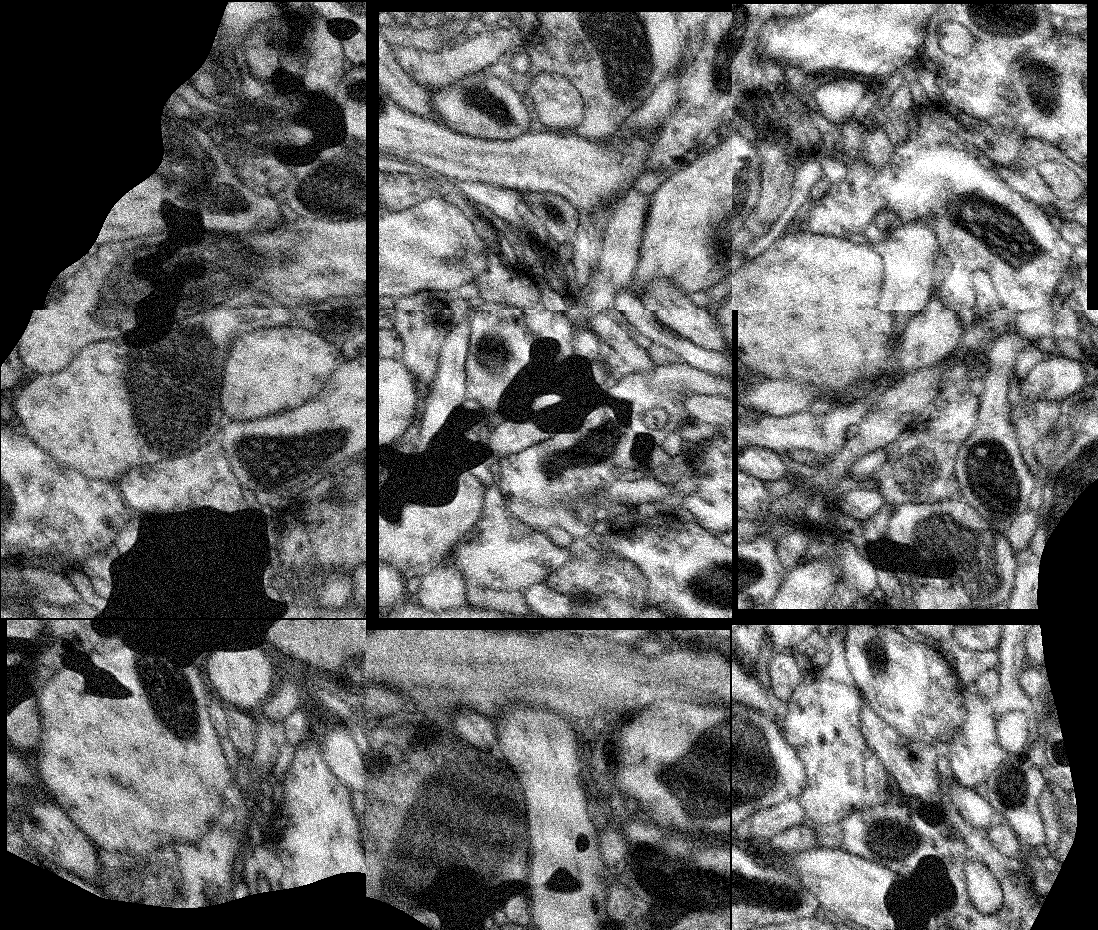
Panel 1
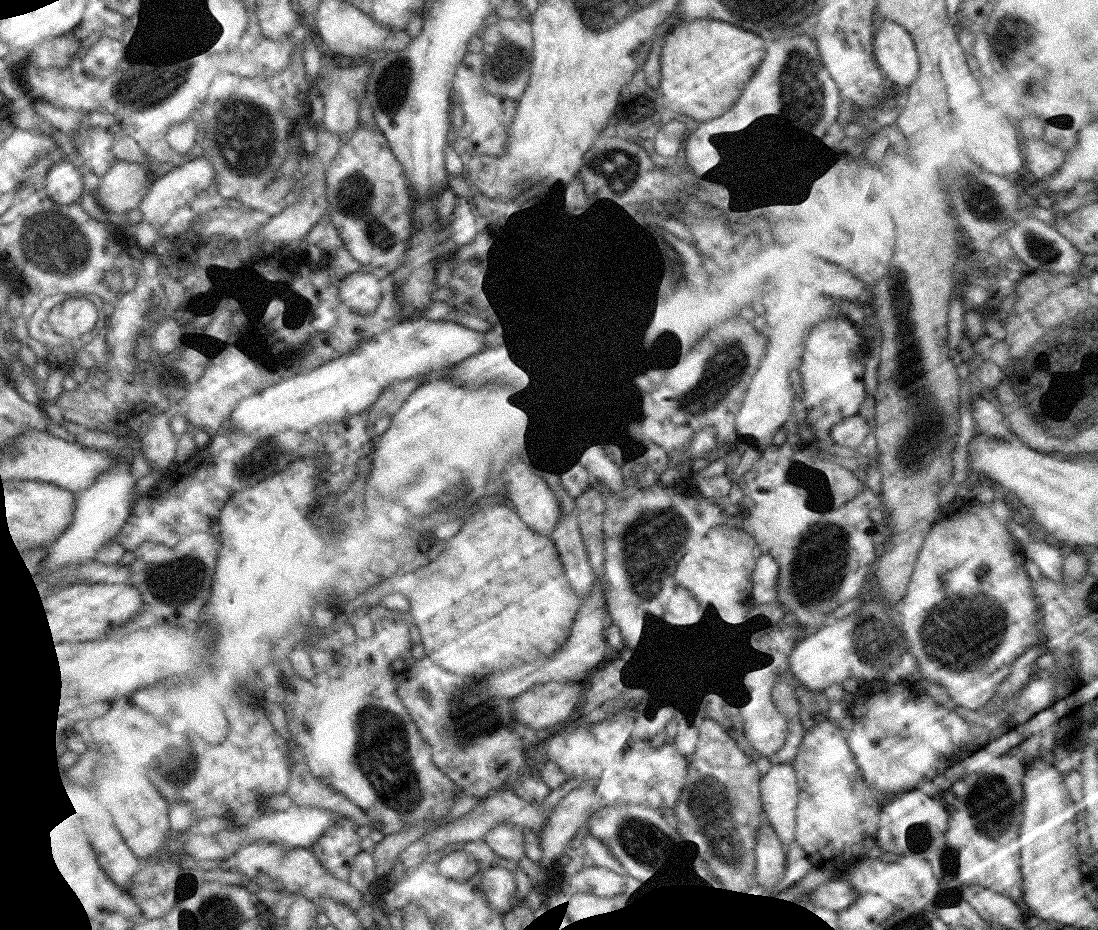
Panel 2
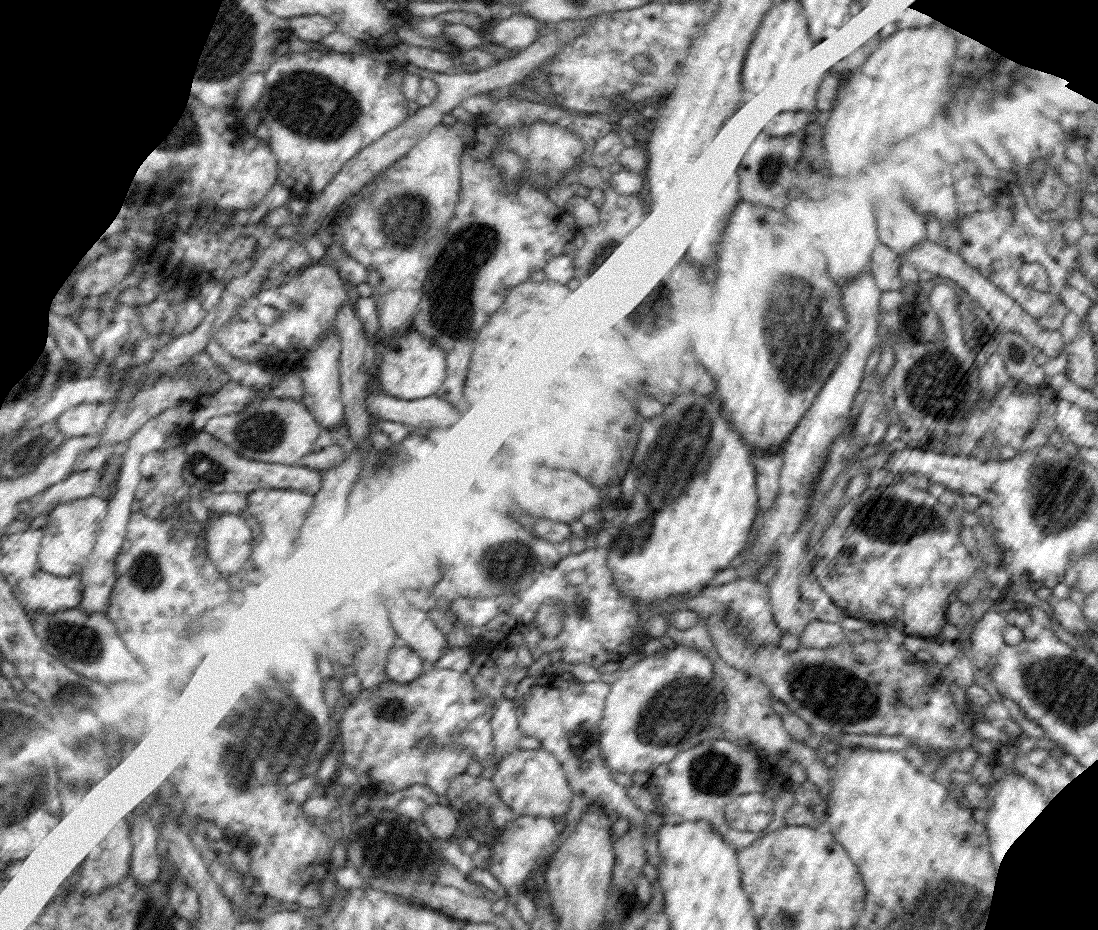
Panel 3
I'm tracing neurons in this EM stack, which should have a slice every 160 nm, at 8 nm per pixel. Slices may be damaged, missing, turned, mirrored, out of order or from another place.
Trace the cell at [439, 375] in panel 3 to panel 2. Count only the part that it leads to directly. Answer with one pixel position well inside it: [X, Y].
[551, 702]

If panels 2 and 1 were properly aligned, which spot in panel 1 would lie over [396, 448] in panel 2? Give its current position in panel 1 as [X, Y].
[701, 179]

